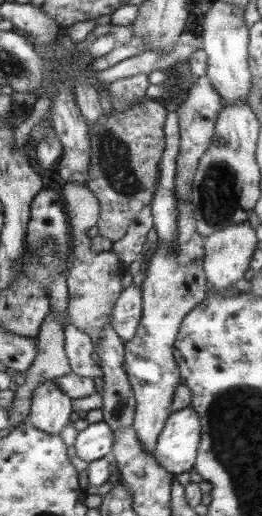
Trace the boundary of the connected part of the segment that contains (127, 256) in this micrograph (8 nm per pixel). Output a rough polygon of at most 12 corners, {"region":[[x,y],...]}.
{"region":[[151,210],[138,212],[110,250],[124,265],[142,260],[153,228]]}

